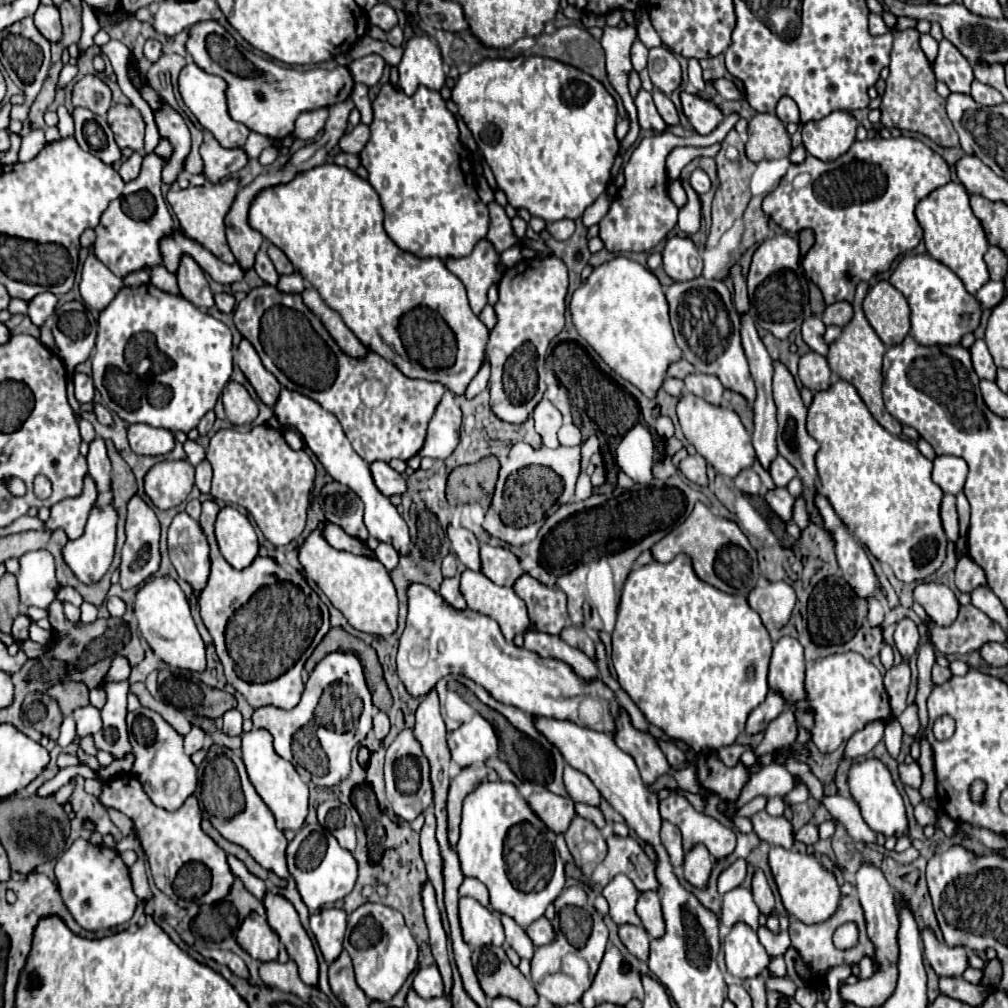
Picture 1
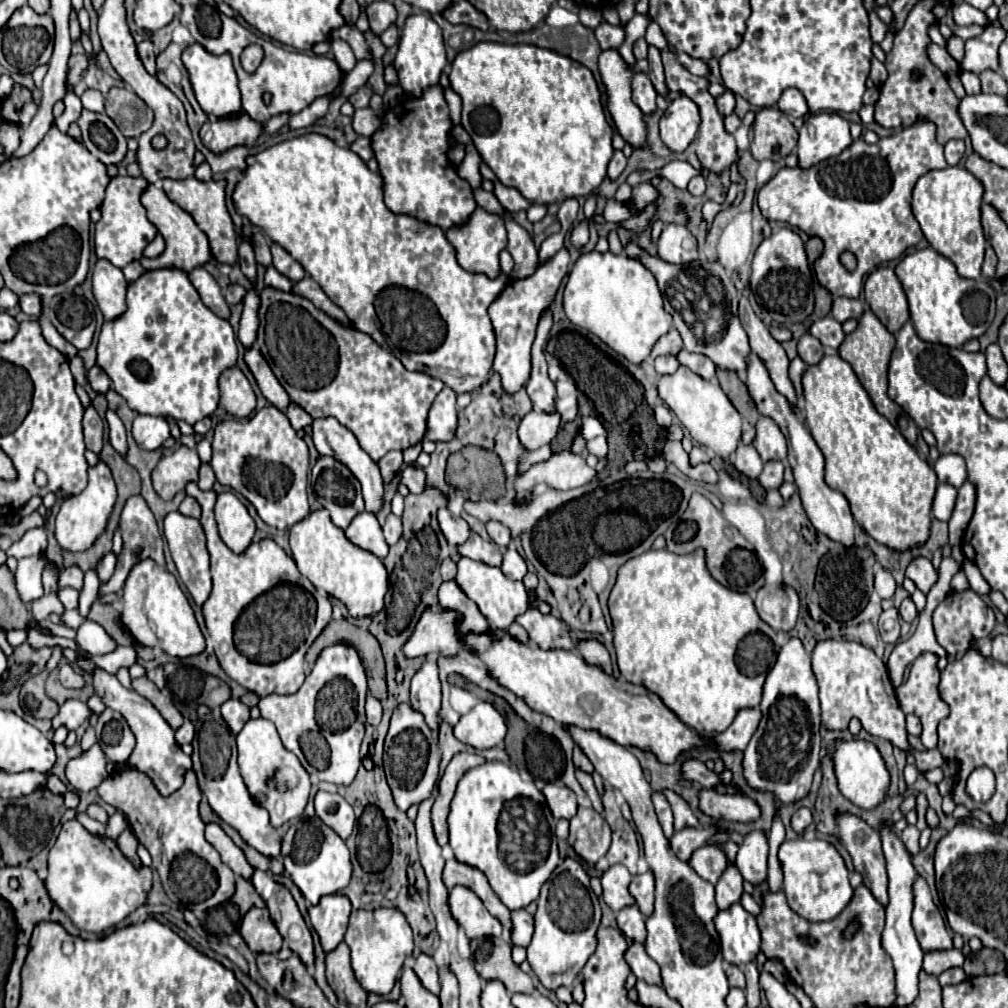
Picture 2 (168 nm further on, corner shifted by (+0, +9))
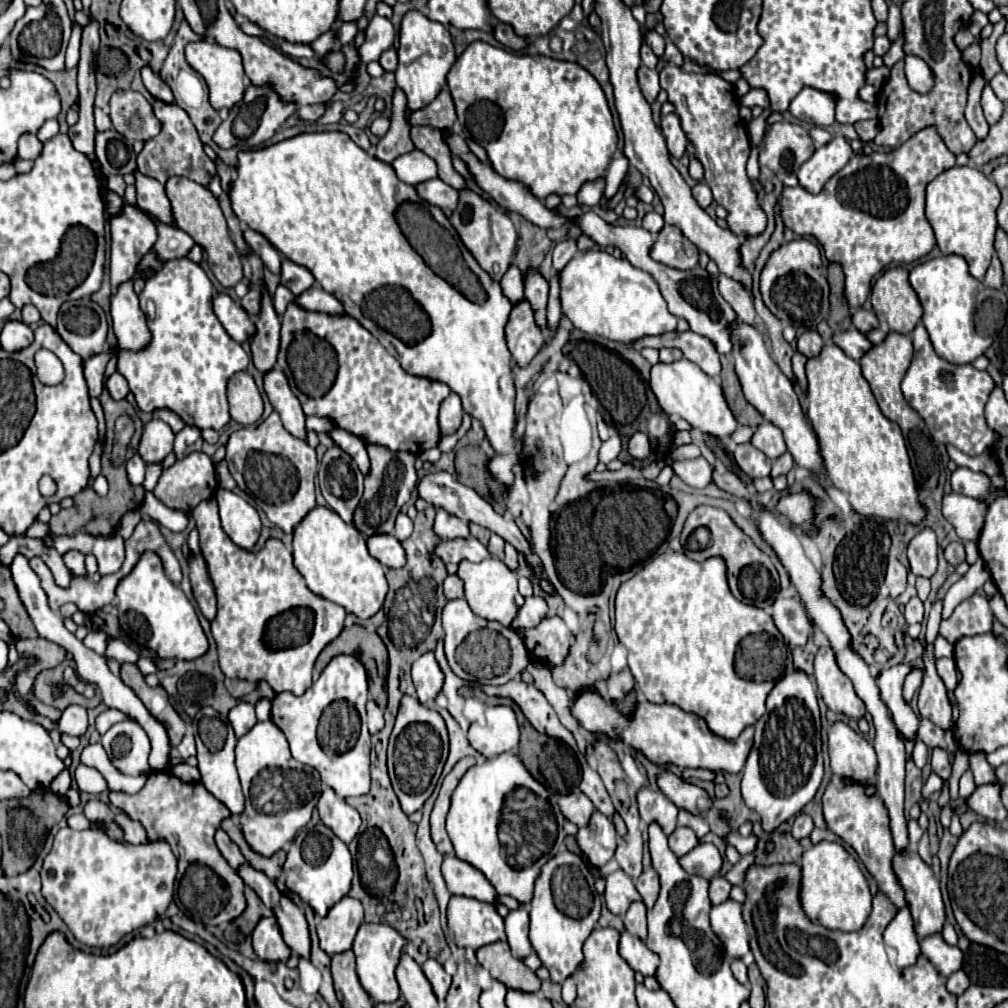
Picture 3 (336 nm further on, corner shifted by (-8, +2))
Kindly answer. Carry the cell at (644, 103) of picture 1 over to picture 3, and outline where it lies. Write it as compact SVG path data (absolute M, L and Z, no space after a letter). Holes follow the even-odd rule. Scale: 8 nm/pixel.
M641 65L637 69L637 75L639 75L639 85L641 85L641 91L643 91L643 97L647 99L647 103L653 103L657 99L657 93L661 91L659 73Z

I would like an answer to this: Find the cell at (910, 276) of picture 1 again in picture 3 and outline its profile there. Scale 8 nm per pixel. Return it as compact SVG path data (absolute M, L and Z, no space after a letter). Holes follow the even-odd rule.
M943 255L925 263L919 263L913 267L909 281L913 289L917 291L921 305L923 305L923 325L927 327L927 333L931 337L931 343L935 351L949 363L963 365L963 363L973 363L977 357L981 357L989 345L995 341L997 333L1005 325L1005 311L1007 311L1007 297L1003 291L989 289L981 281L977 281L969 269L967 261L959 255Z

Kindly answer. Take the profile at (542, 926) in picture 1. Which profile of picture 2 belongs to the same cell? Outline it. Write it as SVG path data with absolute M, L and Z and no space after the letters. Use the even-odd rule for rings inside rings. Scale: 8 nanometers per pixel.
M515 910L515 912L511 912L511 920L513 920L513 934L511 934L513 944L527 946L535 932L533 914L529 914L527 910Z

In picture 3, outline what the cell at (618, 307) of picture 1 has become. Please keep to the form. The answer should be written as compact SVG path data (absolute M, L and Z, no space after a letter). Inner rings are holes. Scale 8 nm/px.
M605 251L577 253L559 273L559 295L563 313L571 323L591 335L619 343L631 343L643 335L663 335L677 329L677 317L669 313L655 279Z

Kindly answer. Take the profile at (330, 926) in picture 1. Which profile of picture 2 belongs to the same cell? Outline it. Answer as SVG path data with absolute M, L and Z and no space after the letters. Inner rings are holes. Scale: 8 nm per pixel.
M343 894L323 896L317 906L311 906L309 910L311 924L319 934L325 952L335 950L343 942L349 914L351 914L351 902Z

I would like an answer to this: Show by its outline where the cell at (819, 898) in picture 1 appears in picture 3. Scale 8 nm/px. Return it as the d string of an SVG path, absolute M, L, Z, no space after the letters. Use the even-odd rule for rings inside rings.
M829 841L813 845L803 853L801 867L803 867L801 901L811 921L827 929L839 929L839 931L857 931L865 925L871 913L873 895L857 861L843 849L843 845Z

